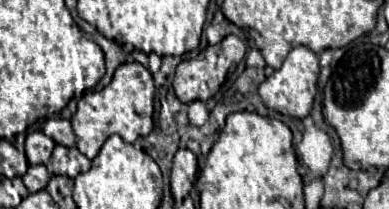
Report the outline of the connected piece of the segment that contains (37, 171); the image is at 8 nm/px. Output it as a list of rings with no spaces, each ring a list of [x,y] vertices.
[[[29,165],[27,173],[23,175],[23,183],[27,185],[29,193],[37,193],[37,191],[45,189],[49,179],[51,179],[51,173],[47,171],[45,165]]]

